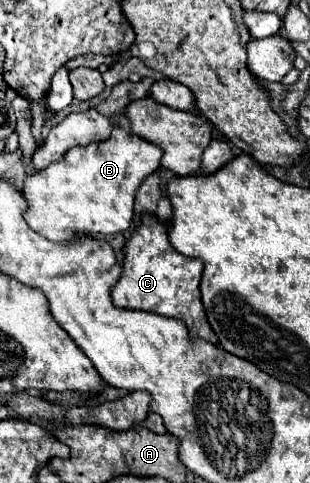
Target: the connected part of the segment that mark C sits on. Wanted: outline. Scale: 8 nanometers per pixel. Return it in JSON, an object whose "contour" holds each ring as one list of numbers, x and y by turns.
{"contour":[[143,214,141,222,143,224,131,234,125,246,123,276,113,288,113,304,125,310,143,310,159,316,179,318,189,328,191,338,203,338,211,344,217,344,217,336,205,318,205,310,199,294,203,262,179,254,169,244,165,222,157,222,155,216,151,214]]}

